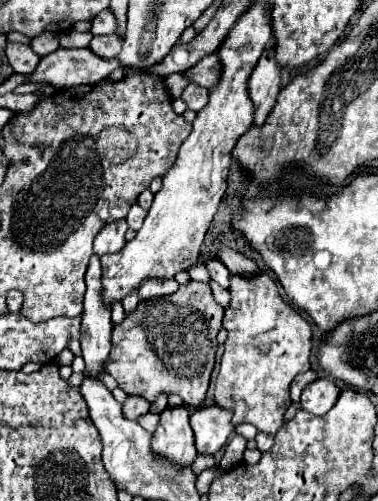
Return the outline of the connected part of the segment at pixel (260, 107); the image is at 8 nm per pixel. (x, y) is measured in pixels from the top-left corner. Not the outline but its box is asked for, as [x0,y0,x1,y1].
[249,46,281,124]

